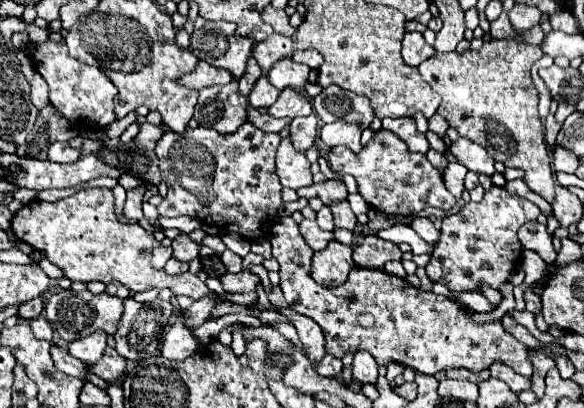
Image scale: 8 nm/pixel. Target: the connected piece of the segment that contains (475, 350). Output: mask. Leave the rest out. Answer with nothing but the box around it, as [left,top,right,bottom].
[269,217,533,377]

